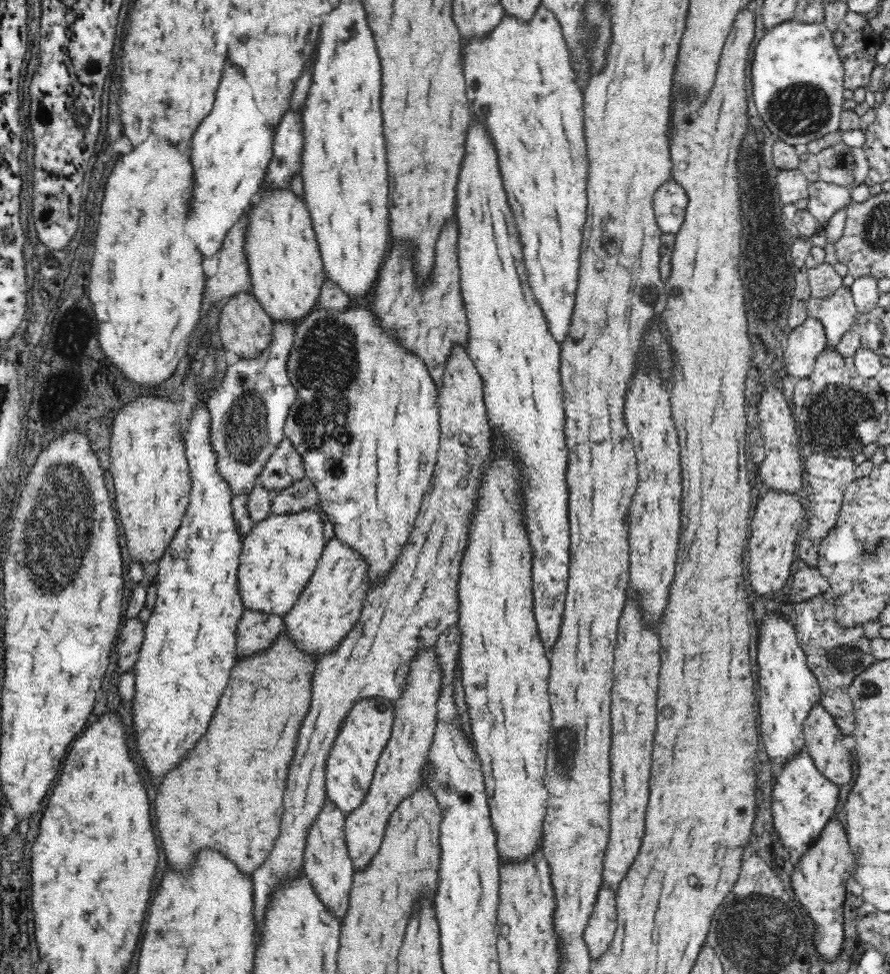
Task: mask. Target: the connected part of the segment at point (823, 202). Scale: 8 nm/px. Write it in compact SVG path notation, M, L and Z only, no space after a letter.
M818 179L809 184L808 199L802 204L818 223L826 224L836 212L845 210L853 201L851 190Z

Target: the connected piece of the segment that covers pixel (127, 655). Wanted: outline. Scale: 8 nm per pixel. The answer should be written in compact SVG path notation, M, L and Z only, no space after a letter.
M138 616L132 620L126 620L126 624L120 630L120 636L117 638L116 654L118 654L118 674L127 674L135 669L138 662L140 646L144 640L144 627Z

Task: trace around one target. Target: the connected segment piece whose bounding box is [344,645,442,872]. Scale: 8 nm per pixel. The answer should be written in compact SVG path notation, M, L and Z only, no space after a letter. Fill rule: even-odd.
M435 645L426 646L416 652L410 660L408 685L400 699L394 703L392 735L384 747L374 770L372 782L361 806L345 814L344 834L347 851L351 856L356 872L364 870L372 856L376 856L384 838L390 814L396 811L400 802L412 796L422 784L422 768L427 762L436 730L438 698L442 694L442 667L437 661Z

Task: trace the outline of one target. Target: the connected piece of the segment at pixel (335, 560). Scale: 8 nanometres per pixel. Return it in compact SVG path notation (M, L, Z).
M334 536L324 546L316 570L296 604L283 617L285 634L298 650L316 656L317 662L324 654L334 652L342 638L356 626L369 588L363 556Z

